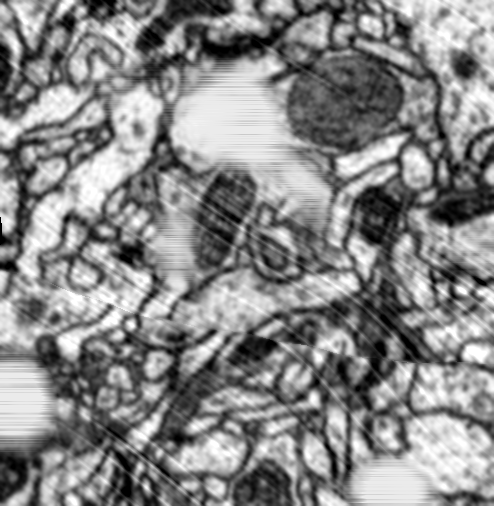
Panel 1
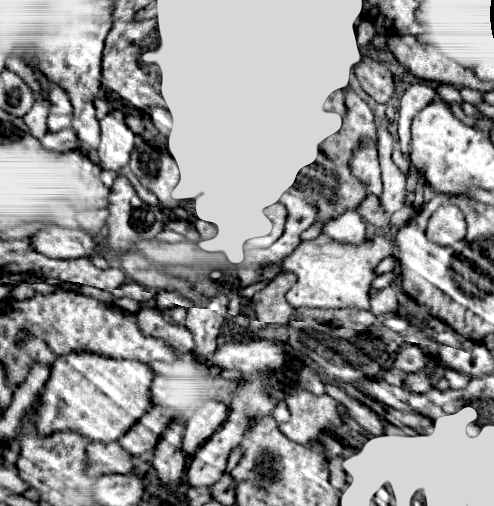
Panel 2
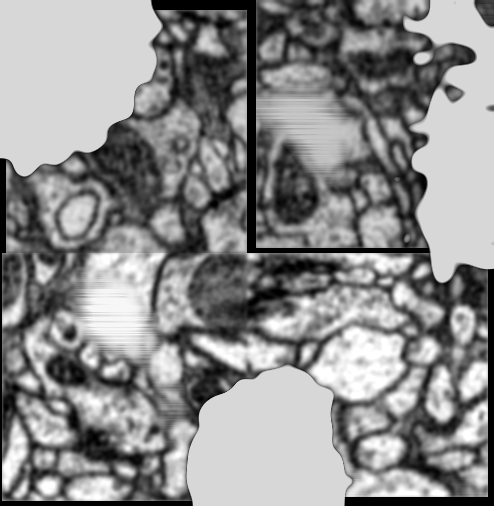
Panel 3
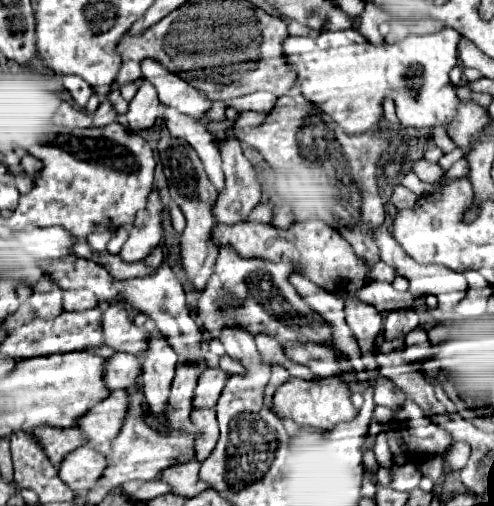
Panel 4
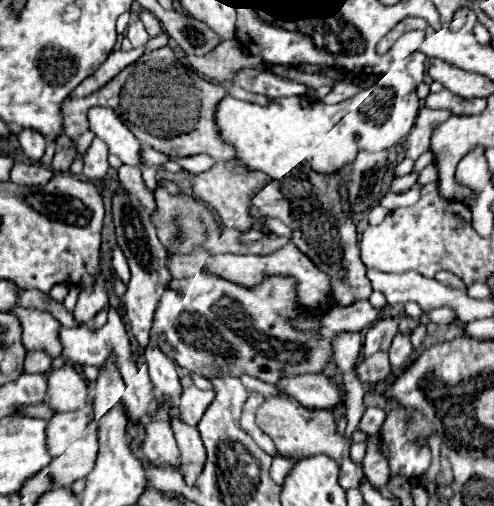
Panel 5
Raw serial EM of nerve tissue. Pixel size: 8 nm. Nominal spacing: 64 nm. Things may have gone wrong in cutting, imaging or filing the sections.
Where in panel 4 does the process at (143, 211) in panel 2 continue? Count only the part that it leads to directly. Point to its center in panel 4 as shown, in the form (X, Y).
(147, 231)

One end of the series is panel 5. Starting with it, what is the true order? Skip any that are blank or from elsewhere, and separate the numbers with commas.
5, 4, 1, 3, 2

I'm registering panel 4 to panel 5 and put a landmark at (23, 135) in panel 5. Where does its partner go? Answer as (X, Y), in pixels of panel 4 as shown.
(66, 82)

